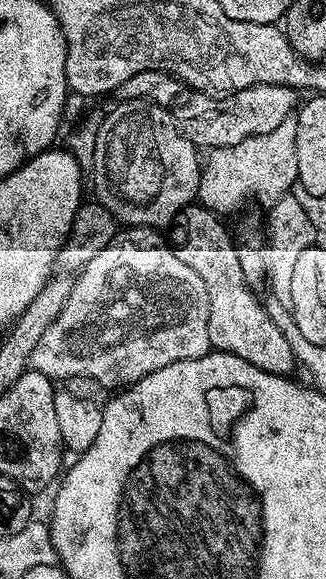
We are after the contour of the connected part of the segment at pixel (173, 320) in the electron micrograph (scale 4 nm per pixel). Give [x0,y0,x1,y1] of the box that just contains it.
[30,227,213,390]

